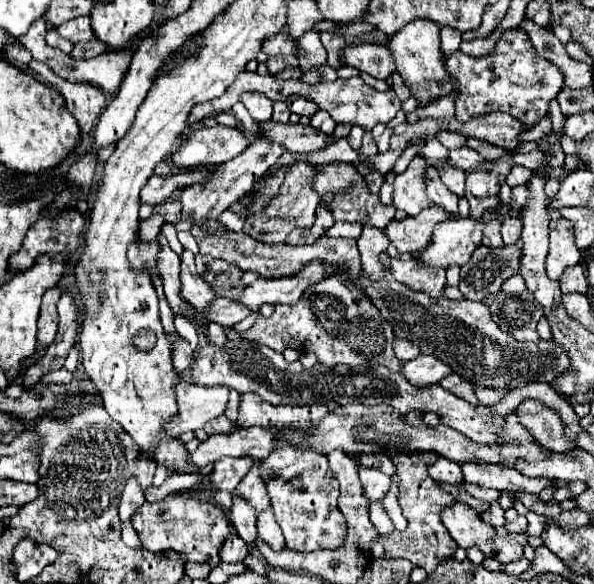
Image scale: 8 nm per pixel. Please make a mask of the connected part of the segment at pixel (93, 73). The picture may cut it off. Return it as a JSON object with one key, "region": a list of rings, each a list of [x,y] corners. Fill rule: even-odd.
{"region":[[[40,18],[40,20],[36,20],[36,22],[30,26],[30,30],[28,30],[24,36],[18,38],[18,42],[24,44],[24,48],[30,50],[30,54],[32,54],[34,60],[40,60],[40,62],[48,64],[58,76],[68,78],[68,80],[74,80],[74,82],[80,82],[80,80],[92,82],[92,84],[96,84],[96,86],[102,86],[102,88],[104,88],[106,92],[110,92],[112,96],[116,94],[116,90],[120,88],[120,82],[122,82],[122,78],[124,78],[124,74],[126,74],[126,70],[128,70],[128,62],[132,60],[132,54],[130,54],[130,52],[122,50],[122,52],[100,54],[100,56],[90,58],[90,60],[74,60],[74,58],[62,54],[60,50],[50,48],[50,46],[46,44],[44,36],[46,36],[46,22],[44,22],[44,18]]]}

